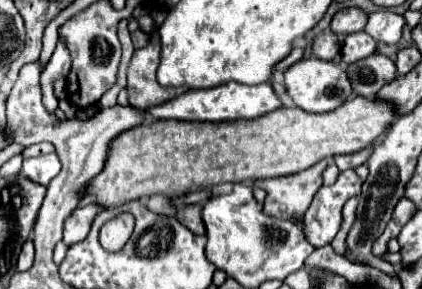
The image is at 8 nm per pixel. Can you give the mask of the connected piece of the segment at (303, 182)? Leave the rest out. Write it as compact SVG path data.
M320 160L318 164L290 174L290 176L278 176L268 180L256 180L254 186L266 190L266 202L264 212L290 218L292 214L304 214L322 186L322 172L326 170L328 160Z

